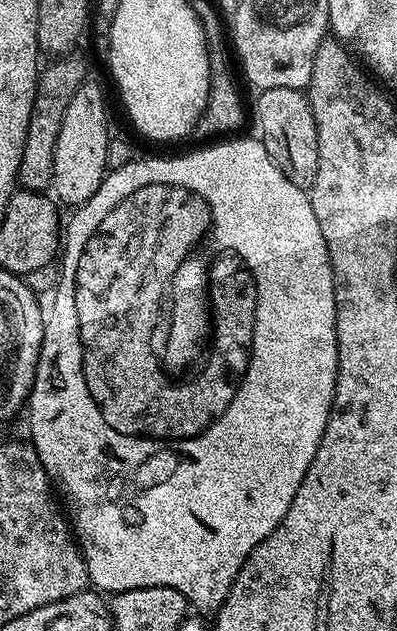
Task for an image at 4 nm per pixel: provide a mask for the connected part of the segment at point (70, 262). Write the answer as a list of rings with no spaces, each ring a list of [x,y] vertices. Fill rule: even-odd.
[[[241,136],[218,141],[216,143],[218,146],[214,150],[193,150],[190,152],[189,158],[138,157],[131,164],[123,164],[123,168],[109,170],[99,184],[95,196],[91,196],[91,200],[87,200],[82,206],[78,206],[72,211],[73,219],[70,222],[68,219],[67,229],[63,234],[63,253],[59,258],[61,279],[57,282],[57,295],[53,298],[53,307],[50,310],[48,307],[47,310],[45,339],[41,345],[33,390],[29,393],[27,403],[30,434],[28,437],[36,448],[39,460],[49,474],[50,483],[55,487],[60,501],[69,502],[67,514],[71,519],[71,530],[75,535],[77,545],[81,547],[81,555],[89,573],[90,583],[98,591],[112,596],[131,588],[145,588],[145,566],[161,566],[161,586],[170,586],[183,592],[190,607],[197,612],[205,612],[201,610],[215,612],[224,604],[231,592],[231,584],[235,584],[235,576],[239,576],[239,568],[243,568],[249,553],[260,542],[267,540],[267,536],[271,536],[271,532],[275,532],[275,528],[279,528],[283,516],[287,516],[287,508],[291,508],[291,500],[295,500],[295,492],[299,492],[299,484],[303,484],[303,476],[307,476],[307,468],[311,468],[311,460],[315,460],[319,440],[327,428],[329,413],[333,411],[333,397],[337,383],[335,280],[331,268],[331,256],[327,252],[327,240],[323,240],[319,220],[315,220],[315,212],[309,203],[308,193],[302,187],[291,184],[291,180],[287,180],[287,176],[283,176],[283,172],[278,170],[271,160],[271,156],[267,156],[267,148],[261,147],[260,141],[256,137],[237,137]]]

